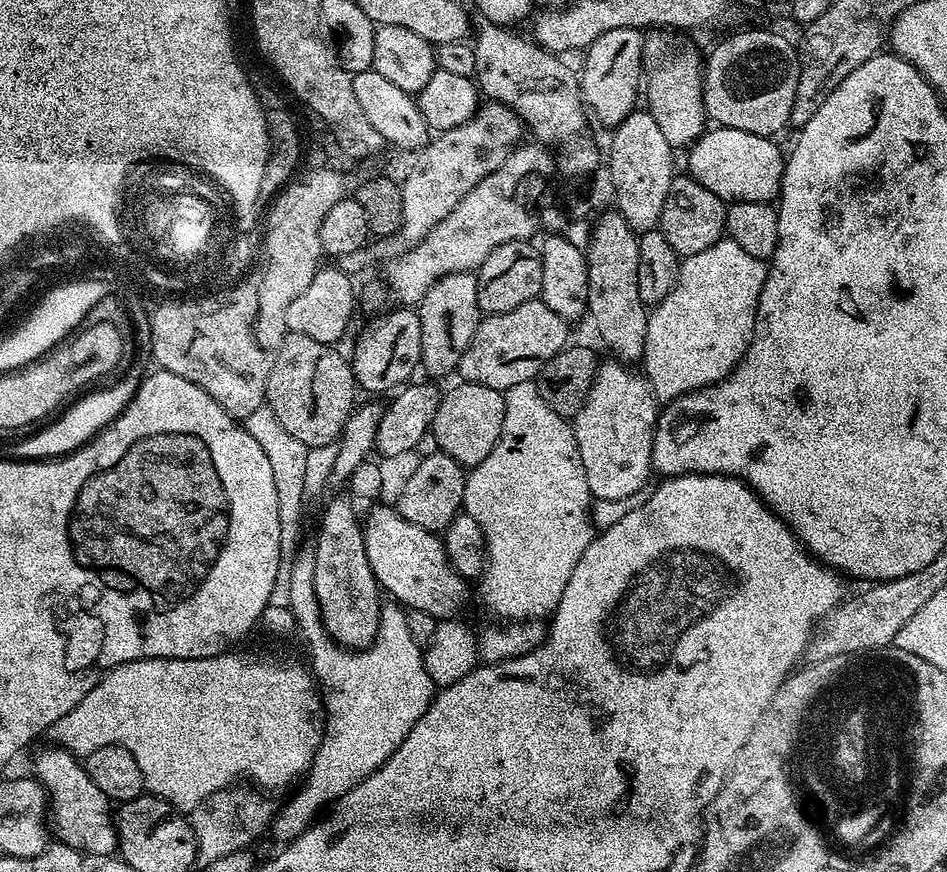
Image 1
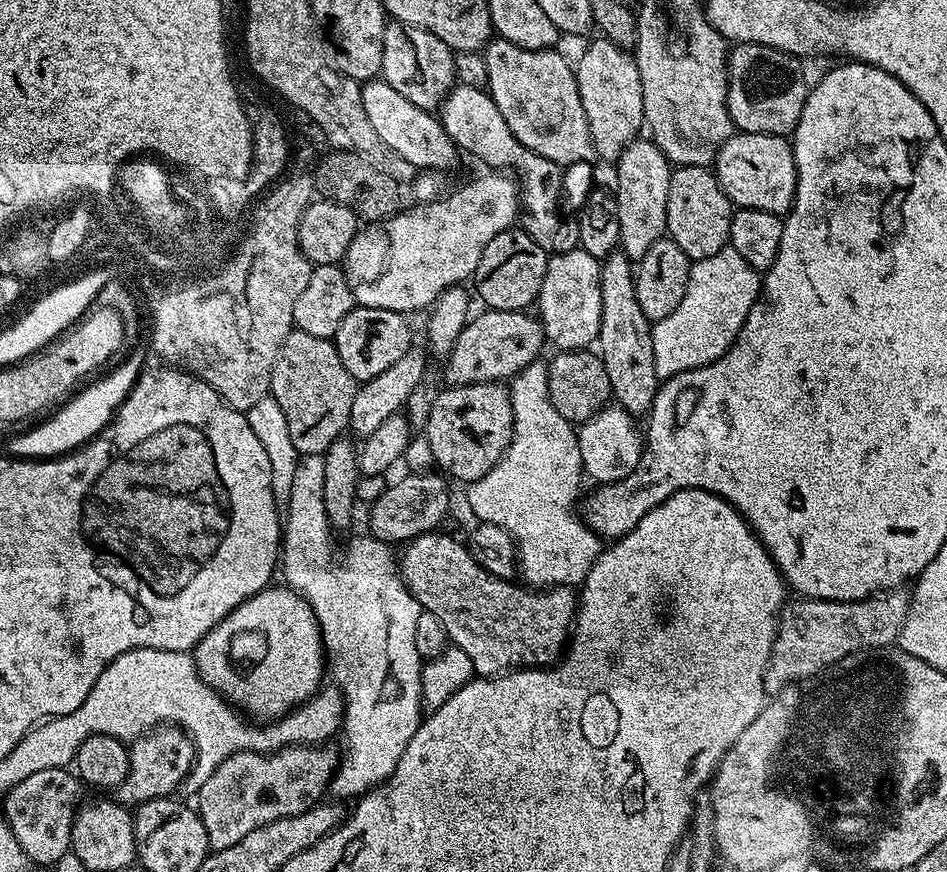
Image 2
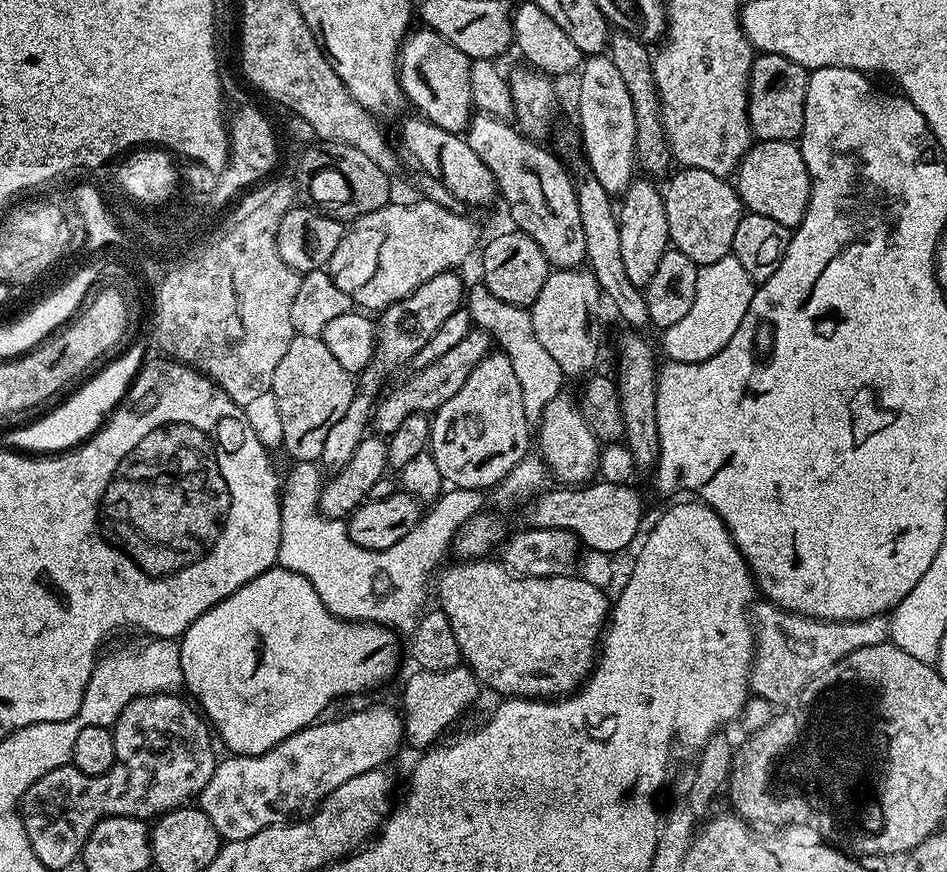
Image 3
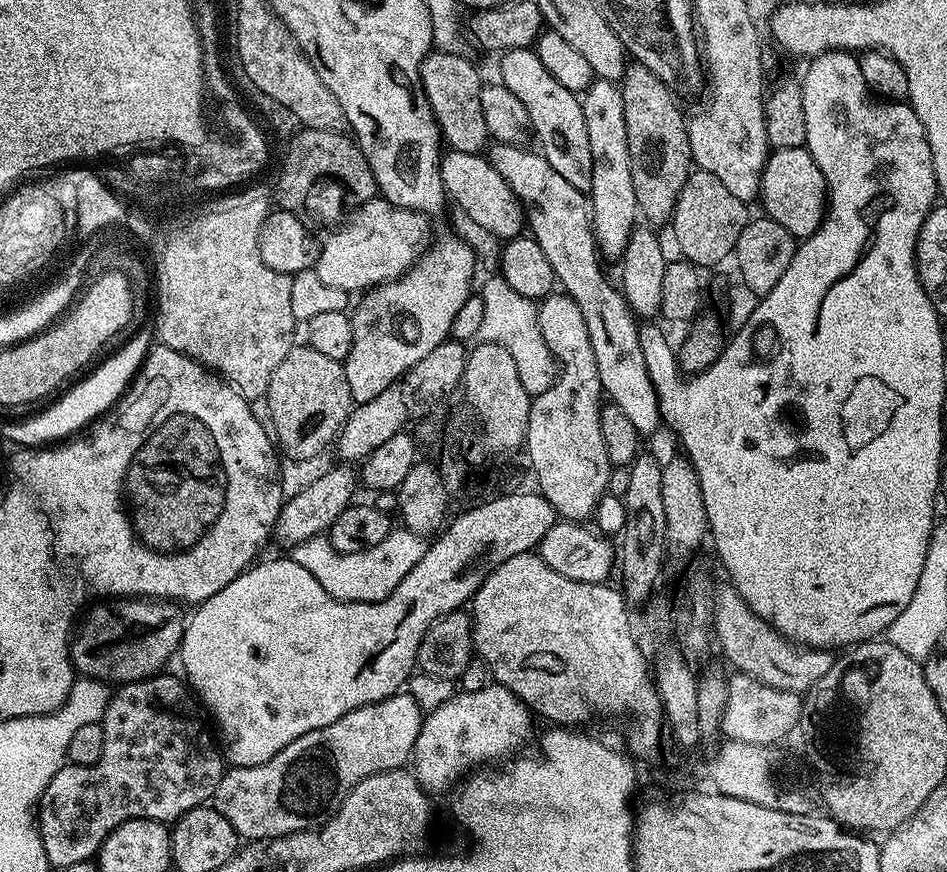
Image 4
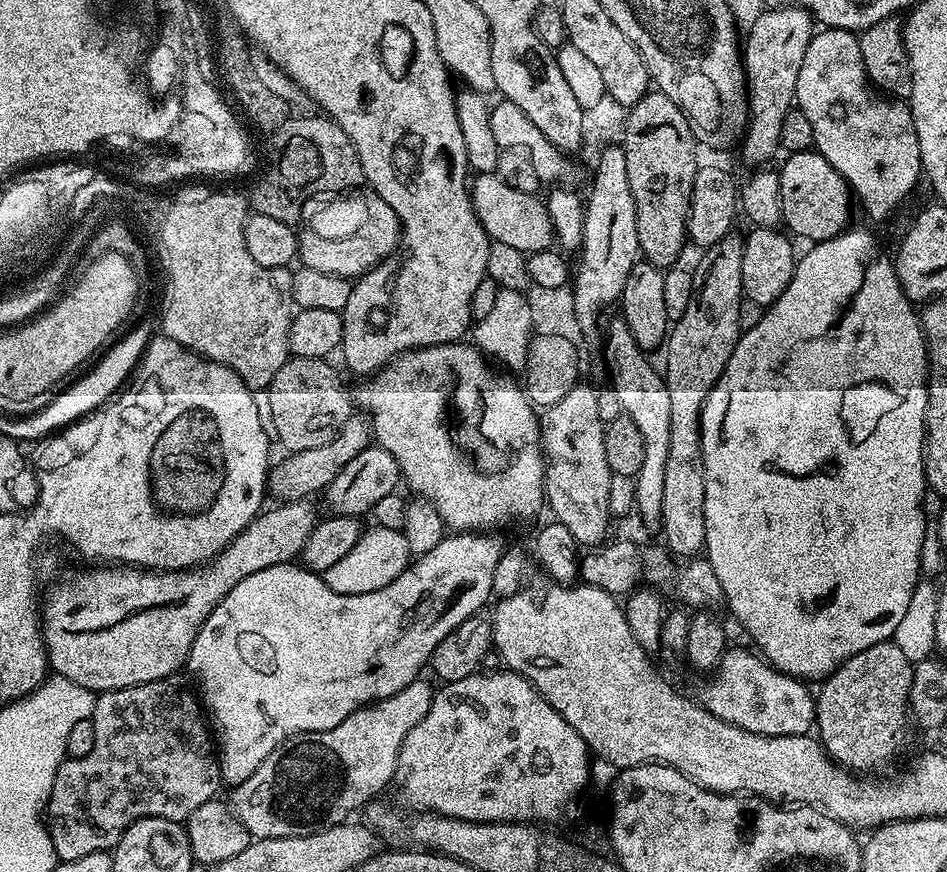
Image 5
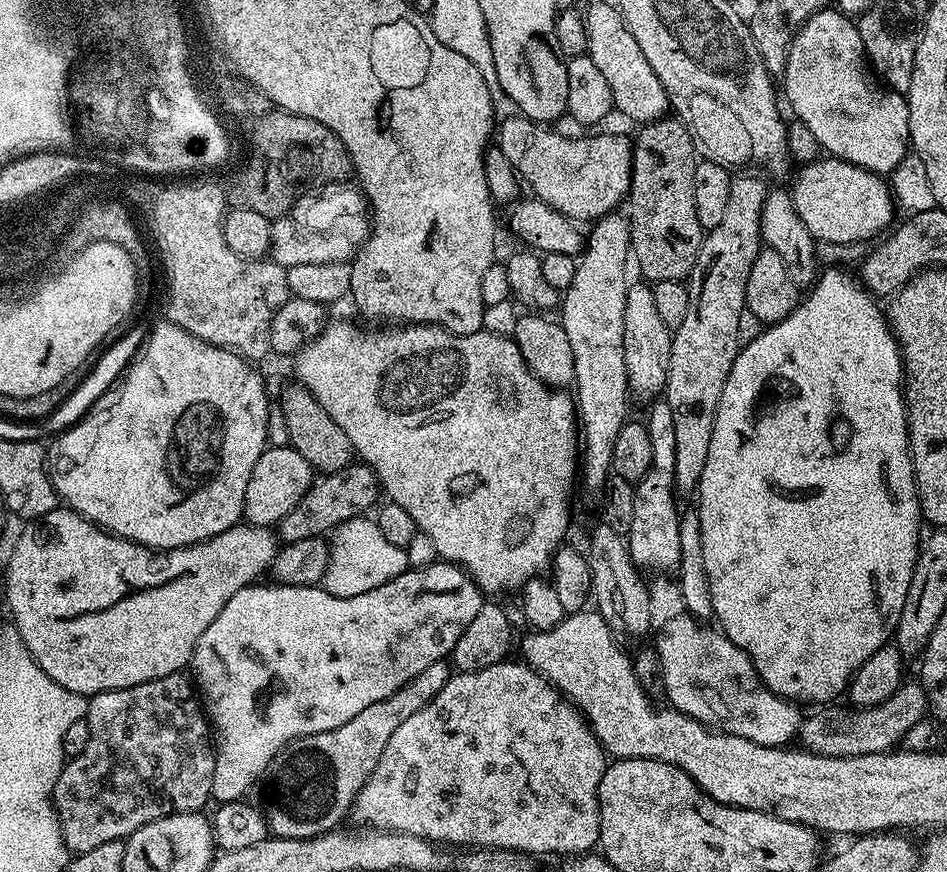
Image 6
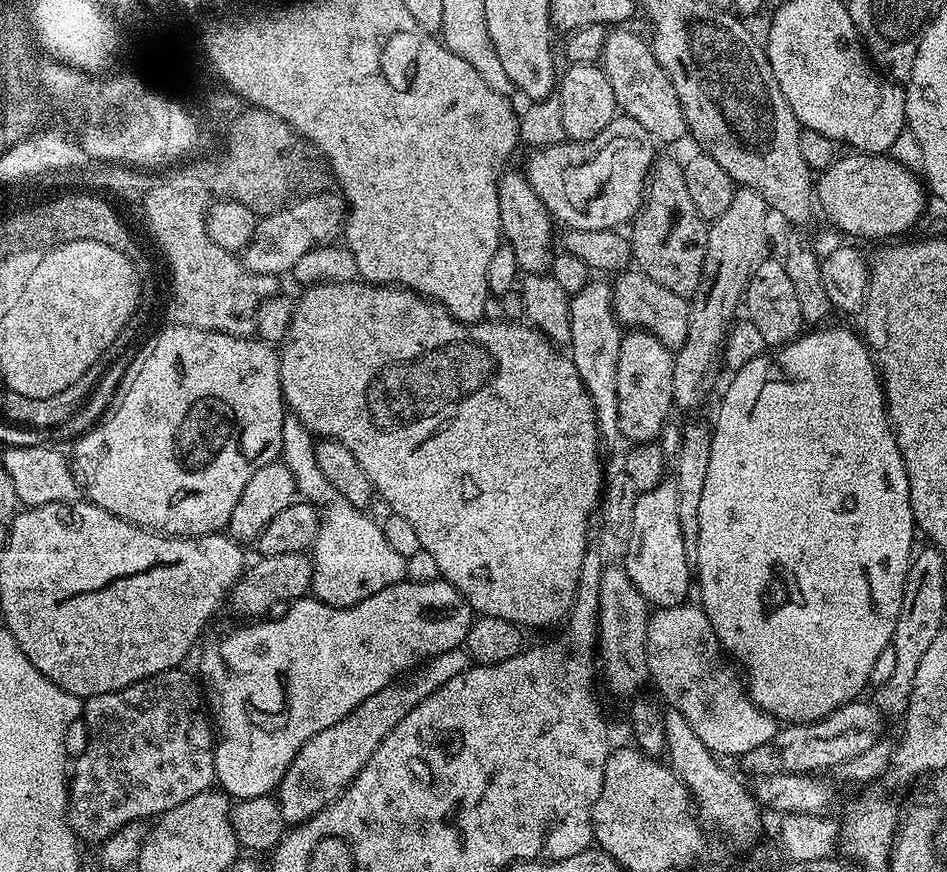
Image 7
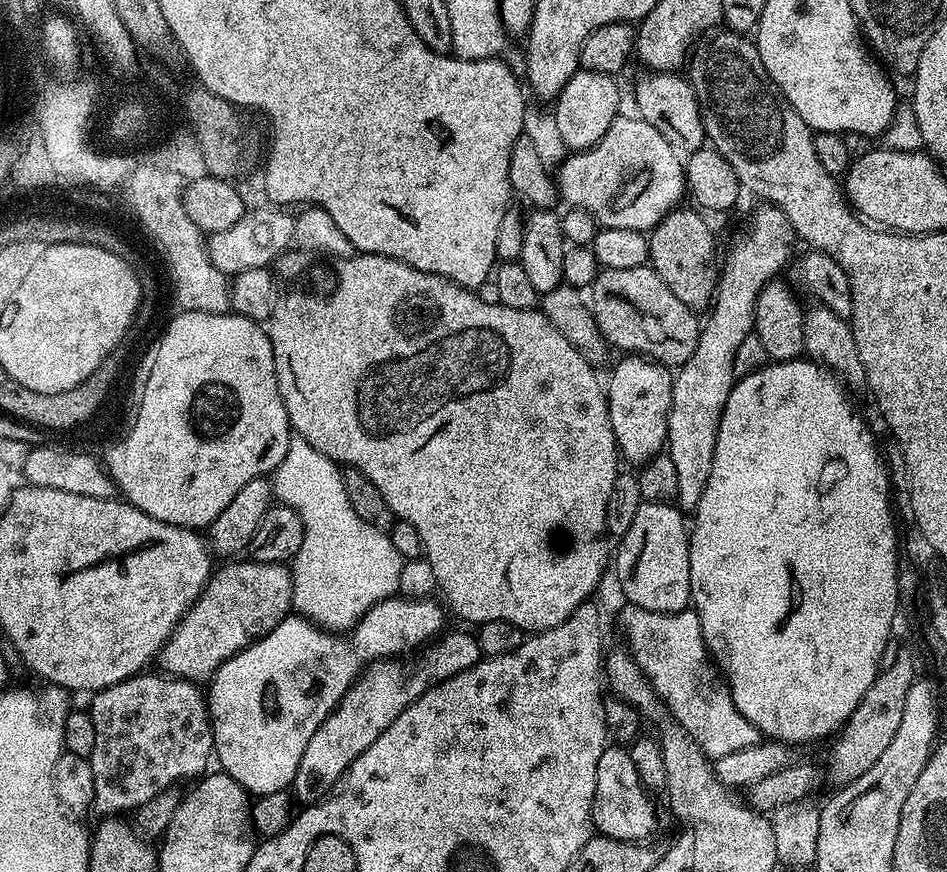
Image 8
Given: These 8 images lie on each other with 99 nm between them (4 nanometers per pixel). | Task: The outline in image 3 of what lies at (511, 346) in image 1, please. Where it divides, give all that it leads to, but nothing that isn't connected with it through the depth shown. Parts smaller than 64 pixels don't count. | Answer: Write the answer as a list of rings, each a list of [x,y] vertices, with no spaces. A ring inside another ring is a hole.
[[[473,330],[470,334],[466,334],[466,338],[462,338],[462,342],[458,342],[447,354],[442,354],[438,362],[430,362],[430,366],[413,371],[411,373],[413,376],[405,384],[398,385],[388,397],[385,395],[375,405],[370,417],[375,431],[381,437],[391,438],[410,414],[434,413],[444,402],[449,401],[454,394],[458,393],[462,384],[470,377],[471,371],[482,362],[484,356],[488,355],[493,344],[494,341],[487,332]]]

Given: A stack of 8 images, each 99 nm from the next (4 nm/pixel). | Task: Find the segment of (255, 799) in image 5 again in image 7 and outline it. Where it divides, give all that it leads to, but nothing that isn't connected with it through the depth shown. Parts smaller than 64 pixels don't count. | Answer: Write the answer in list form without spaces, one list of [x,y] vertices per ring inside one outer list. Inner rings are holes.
[[[463,647],[446,650],[446,654],[438,654],[412,671],[397,676],[382,686],[378,694],[370,694],[370,698],[366,698],[366,702],[359,704],[342,722],[314,734],[314,738],[310,738],[310,742],[298,750],[294,762],[280,780],[278,799],[285,825],[302,824],[337,800],[362,766],[370,762],[374,750],[378,750],[386,734],[390,734],[390,730],[394,730],[394,726],[398,726],[398,722],[402,722],[402,718],[406,718],[406,714],[414,710],[418,702],[430,698],[430,694],[446,686],[454,674],[462,674],[469,667],[470,657]]]

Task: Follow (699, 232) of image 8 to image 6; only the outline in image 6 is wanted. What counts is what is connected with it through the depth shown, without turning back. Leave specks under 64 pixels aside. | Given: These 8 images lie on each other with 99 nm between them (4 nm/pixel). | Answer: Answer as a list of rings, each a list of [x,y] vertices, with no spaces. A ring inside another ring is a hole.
[[[661,118],[645,124],[634,136],[628,221],[631,253],[645,281],[683,281],[691,275],[700,253],[704,229],[694,206],[694,170],[698,153],[679,118]]]

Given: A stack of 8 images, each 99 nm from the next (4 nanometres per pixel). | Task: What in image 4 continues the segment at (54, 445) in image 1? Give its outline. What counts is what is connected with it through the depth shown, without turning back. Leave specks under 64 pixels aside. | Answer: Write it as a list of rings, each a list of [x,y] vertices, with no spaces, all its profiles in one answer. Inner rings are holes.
[[[146,328],[140,329],[133,337],[123,341],[116,353],[108,357],[100,366],[95,365],[80,382],[75,381],[56,402],[46,410],[38,412],[20,422],[8,422],[2,428],[3,436],[22,448],[34,448],[52,444],[76,433],[98,420],[128,390],[135,379],[140,365],[143,364],[154,340],[153,333]]]

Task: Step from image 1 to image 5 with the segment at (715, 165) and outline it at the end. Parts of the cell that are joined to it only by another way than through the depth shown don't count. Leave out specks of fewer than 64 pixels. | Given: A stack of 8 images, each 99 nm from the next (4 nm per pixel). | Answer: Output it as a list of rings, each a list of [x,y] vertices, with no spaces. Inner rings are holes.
[[[815,150],[793,152],[787,159],[778,168],[783,227],[793,237],[801,236],[807,242],[829,240],[845,231],[850,224],[848,219],[852,216],[854,197],[842,174],[838,174],[838,170],[834,170],[834,166],[830,166],[830,162],[826,162],[826,158]]]

